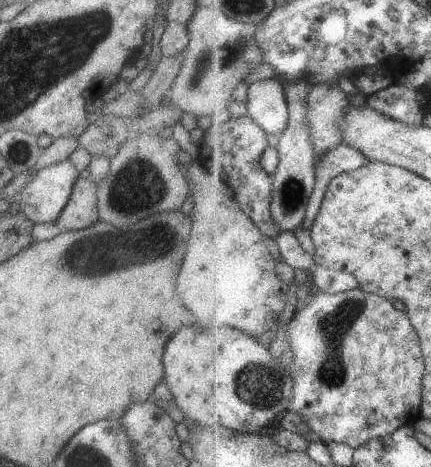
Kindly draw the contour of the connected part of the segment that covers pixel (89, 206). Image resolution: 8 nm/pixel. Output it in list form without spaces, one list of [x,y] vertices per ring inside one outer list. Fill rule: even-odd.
[[[77,177],[65,208],[54,223],[61,231],[76,231],[89,228],[97,221],[96,184],[89,178]]]

